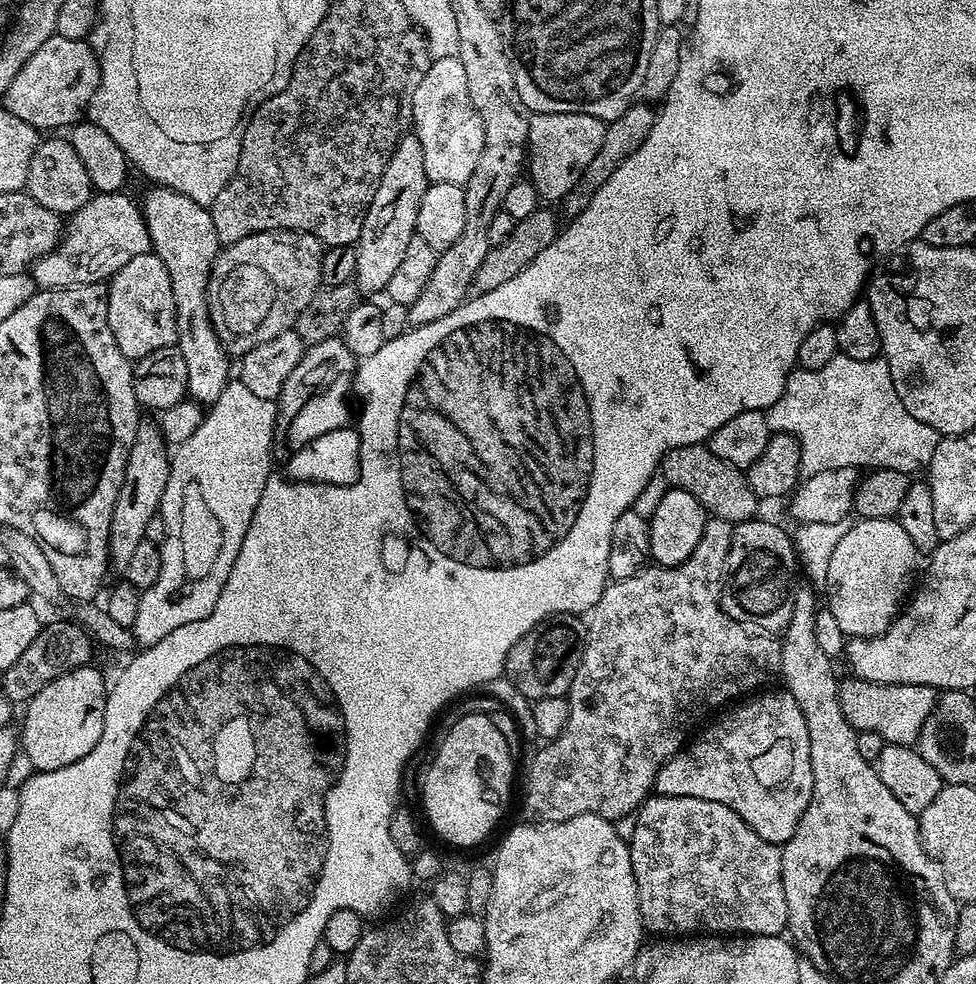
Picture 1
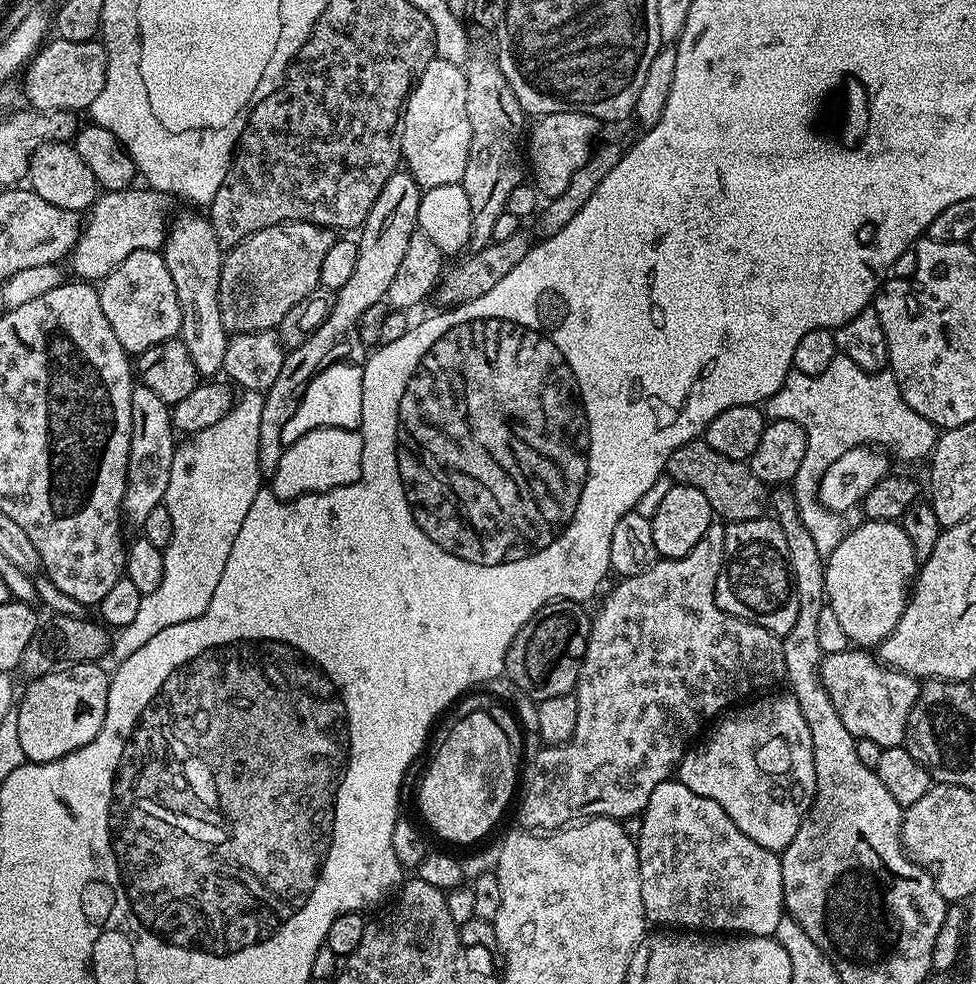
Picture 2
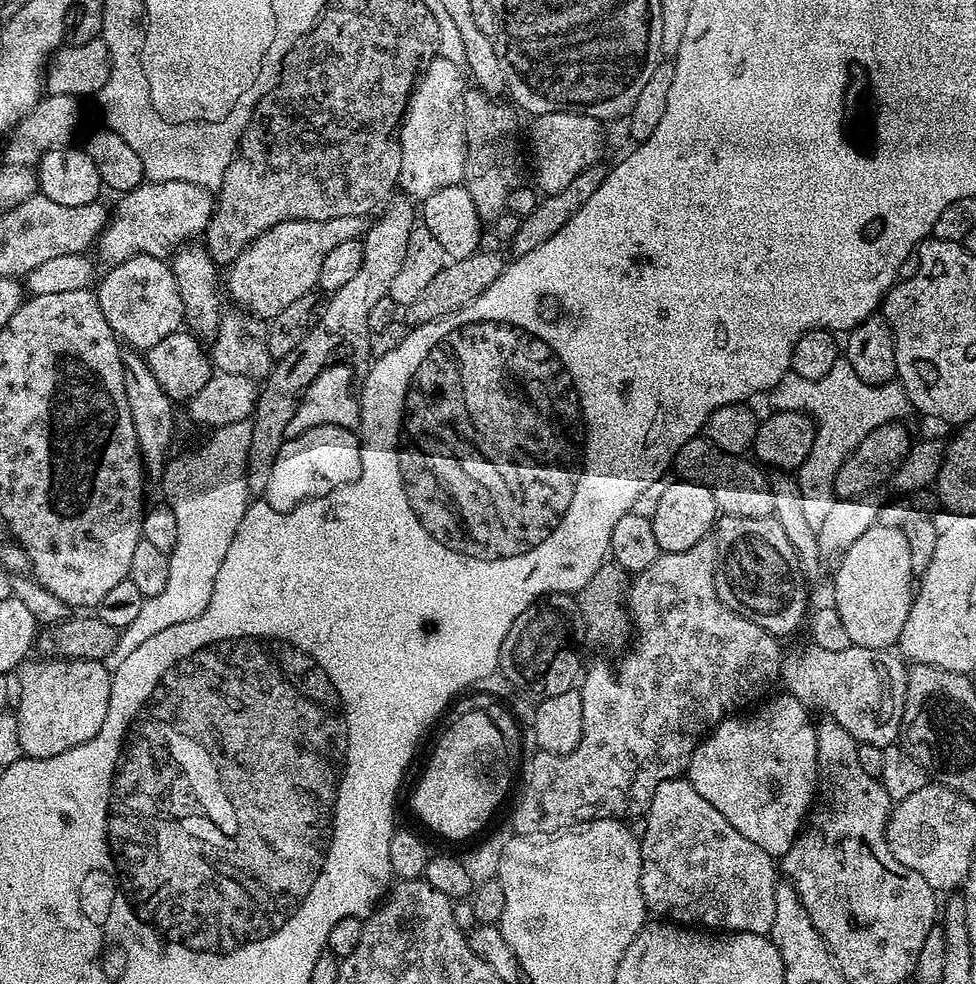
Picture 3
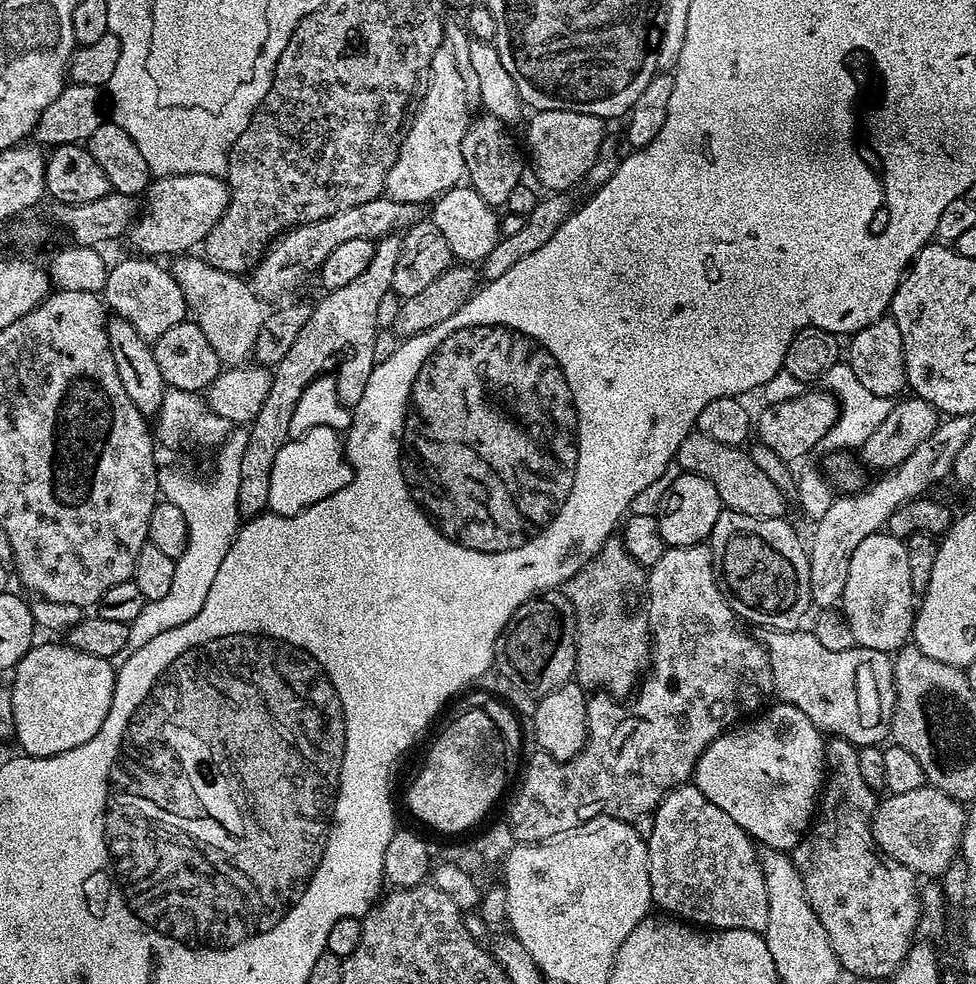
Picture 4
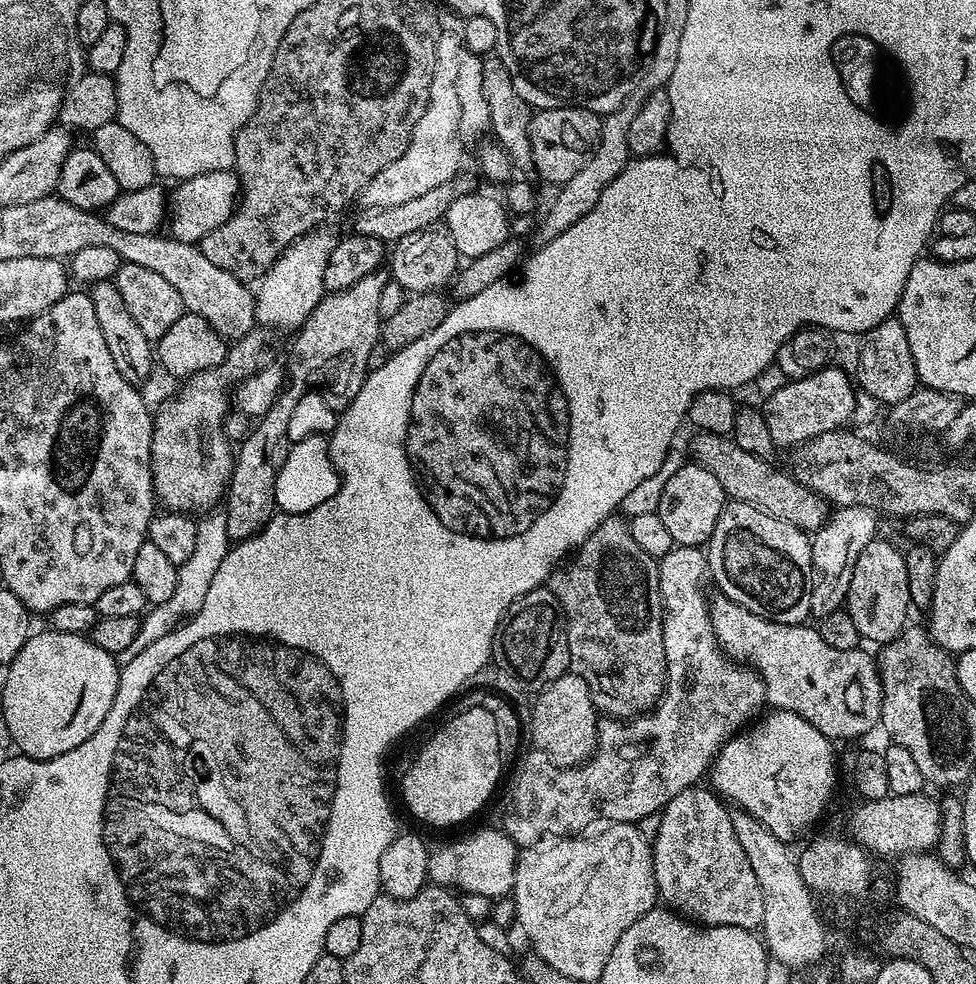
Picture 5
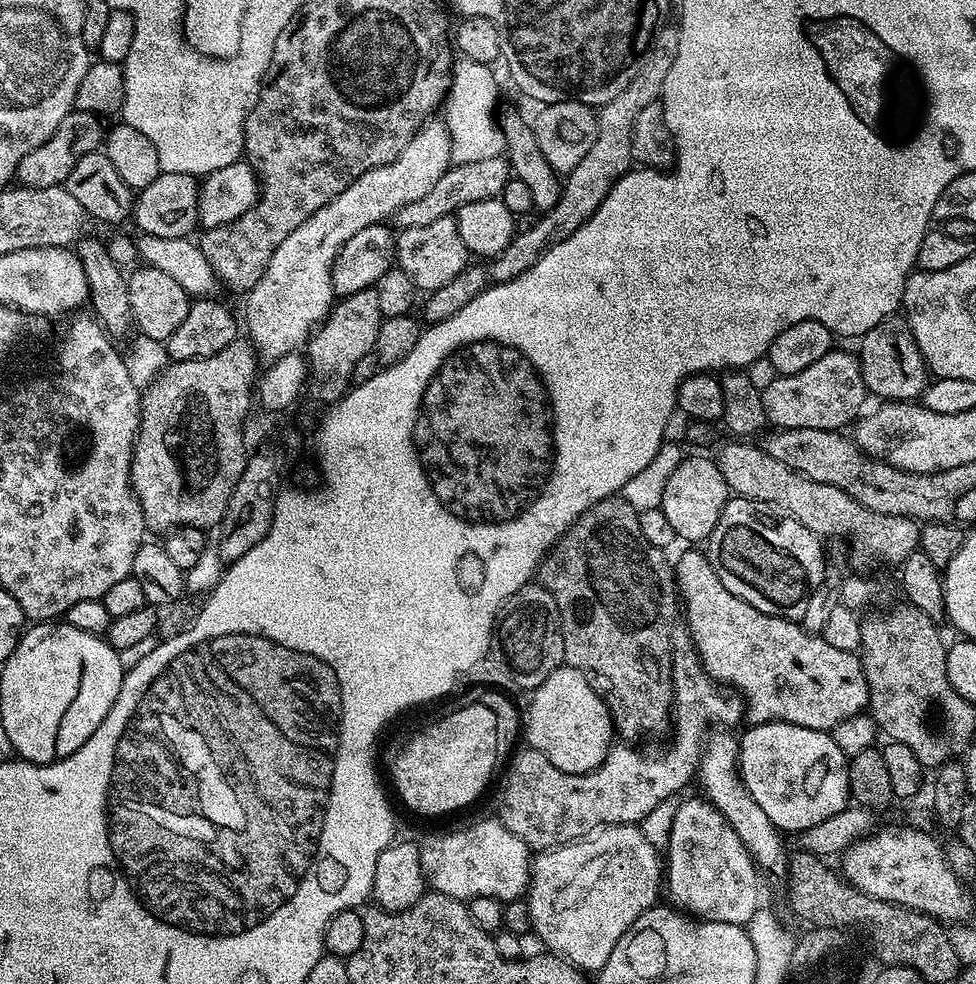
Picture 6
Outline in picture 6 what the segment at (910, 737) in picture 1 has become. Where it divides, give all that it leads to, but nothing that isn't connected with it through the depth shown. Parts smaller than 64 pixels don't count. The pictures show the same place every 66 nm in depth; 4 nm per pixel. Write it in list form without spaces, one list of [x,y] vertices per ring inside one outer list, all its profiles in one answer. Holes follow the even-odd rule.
[[[703,551],[684,552],[674,560],[674,579],[682,601],[683,619],[684,616],[688,619],[686,632],[700,656],[700,665],[717,684],[739,693],[749,725],[781,720],[794,726],[831,733],[842,722],[861,715],[869,707],[868,683],[857,653],[830,646],[823,636],[805,632],[797,621],[754,610],[750,602],[738,598],[738,594],[730,594],[730,590],[722,586],[722,578],[718,578]]]

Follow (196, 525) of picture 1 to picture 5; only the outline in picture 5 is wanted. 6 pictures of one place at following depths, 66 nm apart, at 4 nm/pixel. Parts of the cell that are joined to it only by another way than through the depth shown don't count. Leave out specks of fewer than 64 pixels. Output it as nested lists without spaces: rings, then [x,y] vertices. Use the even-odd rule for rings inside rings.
[[[205,515],[197,523],[196,529],[198,530],[198,543],[194,546],[194,554],[190,562],[179,565],[178,586],[174,586],[174,595],[170,598],[170,602],[149,607],[143,613],[140,629],[134,636],[134,642],[130,642],[126,650],[118,653],[121,665],[134,662],[134,658],[138,658],[138,654],[142,654],[146,646],[154,646],[158,638],[166,638],[166,634],[170,634],[185,620],[190,620],[194,614],[198,614],[198,610],[202,610],[202,602],[206,602],[206,590],[210,590],[210,582],[214,582],[214,574],[218,574],[218,566],[222,566],[222,558],[226,558],[230,541],[223,515]]]

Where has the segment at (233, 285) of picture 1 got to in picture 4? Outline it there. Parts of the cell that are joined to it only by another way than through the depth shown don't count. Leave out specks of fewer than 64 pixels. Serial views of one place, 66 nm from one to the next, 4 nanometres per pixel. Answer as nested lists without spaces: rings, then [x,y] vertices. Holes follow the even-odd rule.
[[[385,194],[370,202],[362,202],[358,206],[350,206],[350,210],[338,210],[338,214],[330,214],[330,218],[322,218],[318,222],[300,224],[281,232],[269,244],[264,255],[256,262],[256,267],[250,273],[250,283],[256,295],[265,302],[276,300],[287,294],[291,288],[296,288],[304,280],[307,272],[315,273],[320,264],[342,242],[350,238],[366,238],[381,240],[383,236],[403,233],[417,223],[422,216],[419,204],[394,202],[391,196]]]

